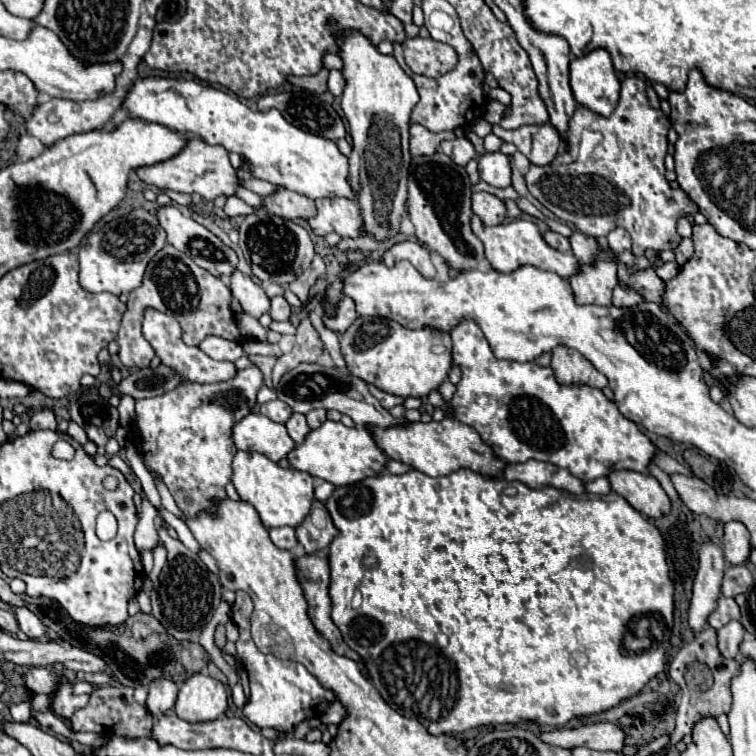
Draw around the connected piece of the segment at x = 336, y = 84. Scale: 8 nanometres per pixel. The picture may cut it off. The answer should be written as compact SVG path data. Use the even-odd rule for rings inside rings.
M330 70L330 76L328 76L328 90L334 94L334 96L342 96L342 90L346 86L346 80L342 76L340 70Z

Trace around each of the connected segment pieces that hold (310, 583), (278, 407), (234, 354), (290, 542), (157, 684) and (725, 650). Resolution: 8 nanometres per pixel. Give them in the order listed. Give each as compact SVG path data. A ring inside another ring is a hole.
M304 554L296 558L296 568L308 603L308 614L316 630L330 642L336 654L350 656L350 660L362 664L364 660L352 648L346 646L340 630L330 618L332 604L328 596L328 584L330 584L328 558L322 558L318 554Z
M272 400L272 402L260 404L258 410L260 410L264 416L268 416L270 420L280 422L280 424L284 424L286 418L290 418L290 414L292 414L290 406L286 406L286 402L282 402L282 400Z
M206 336L198 348L208 354L214 360L228 360L228 362L236 362L240 356L244 356L244 350L240 346L240 342L230 342L226 338L218 338L218 336Z
M282 526L282 528L270 528L270 540L282 548L282 550L292 550L298 540L296 540L296 530L290 526Z
M158 678L150 684L150 694L146 700L146 708L150 710L152 716L160 716L166 710L174 708L178 696L178 686L172 680L166 678Z
M732 620L718 630L718 648L722 650L722 654L726 654L726 658L736 658L740 654L738 644L742 642L742 636L744 628L738 620Z

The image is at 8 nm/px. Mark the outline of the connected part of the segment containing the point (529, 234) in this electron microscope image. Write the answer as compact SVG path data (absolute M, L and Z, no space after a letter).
M472 218L472 230L480 238L480 242L484 244L484 252L486 252L486 258L490 260L492 268L498 272L512 272L524 264L530 264L540 270L554 272L560 278L570 278L580 268L580 262L574 258L572 252L564 254L564 252L550 248L542 240L536 224L530 220L514 220L514 222L498 224L498 226L482 226L482 222L478 222L478 218Z

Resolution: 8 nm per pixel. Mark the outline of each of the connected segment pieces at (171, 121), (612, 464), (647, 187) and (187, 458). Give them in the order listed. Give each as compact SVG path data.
M146 76L134 80L128 88L122 108L126 118L138 122L154 122L176 130L178 134L200 136L206 144L224 146L228 152L240 154L252 166L254 178L272 182L286 190L298 192L312 200L316 198L354 198L348 184L348 158L336 148L336 142L302 132L282 118L278 110L254 112L240 98L224 90L200 84L186 78Z
M460 320L460 322L450 330L450 338L452 338L452 362L454 362L456 366L460 366L462 378L460 378L460 382L456 384L456 392L454 392L454 396L452 396L450 404L448 404L448 414L450 414L454 420L458 420L458 422L462 422L462 424L468 424L470 428L474 428L474 430L480 434L480 438L484 440L484 444L488 444L488 446L492 448L492 452L494 452L498 458L502 458L504 462L510 462L510 464L522 464L522 462L526 462L526 460L550 462L550 464L556 464L558 468L570 470L570 472L572 472L576 478L580 478L582 482L590 482L590 480L594 480L594 478L608 476L610 470L636 470L636 472L642 472L642 474L648 472L646 466L652 462L652 456L656 454L656 446L638 430L638 426L636 426L634 422L626 420L626 418L618 412L618 408L614 406L614 402L610 402L610 400L602 394L602 390L592 388L592 386L588 386L588 384L560 384L560 382L556 380L552 368L538 366L536 362L524 362L524 364L522 364L522 362L514 362L514 360L496 360L496 356L492 354L490 346L488 346L488 342L486 342L486 338L484 338L484 334L482 334L482 330L480 330L472 320Z
M626 78L622 82L620 102L610 118L602 118L582 106L576 108L578 114L578 130L592 130L600 132L602 140L594 148L594 152L584 162L572 162L572 164L556 164L550 166L530 166L526 174L528 190L534 198L538 198L552 214L556 214L564 222L572 222L580 232L600 238L606 236L616 226L622 226L632 236L632 252L636 256L644 256L646 250L664 252L664 250L676 250L682 236L676 232L676 222L682 216L694 216L698 212L696 204L690 202L686 194L676 194L668 180L664 178L664 156L668 148L668 128L670 120L664 116L662 110L654 110L648 104L646 98L646 84L640 78Z
M256 366L238 370L228 382L196 384L186 382L174 392L136 400L136 446L148 470L162 476L184 514L198 514L210 506L212 498L224 498L224 486L232 476L234 442L230 442L230 426L244 418L256 406L256 392L262 386L262 372Z

